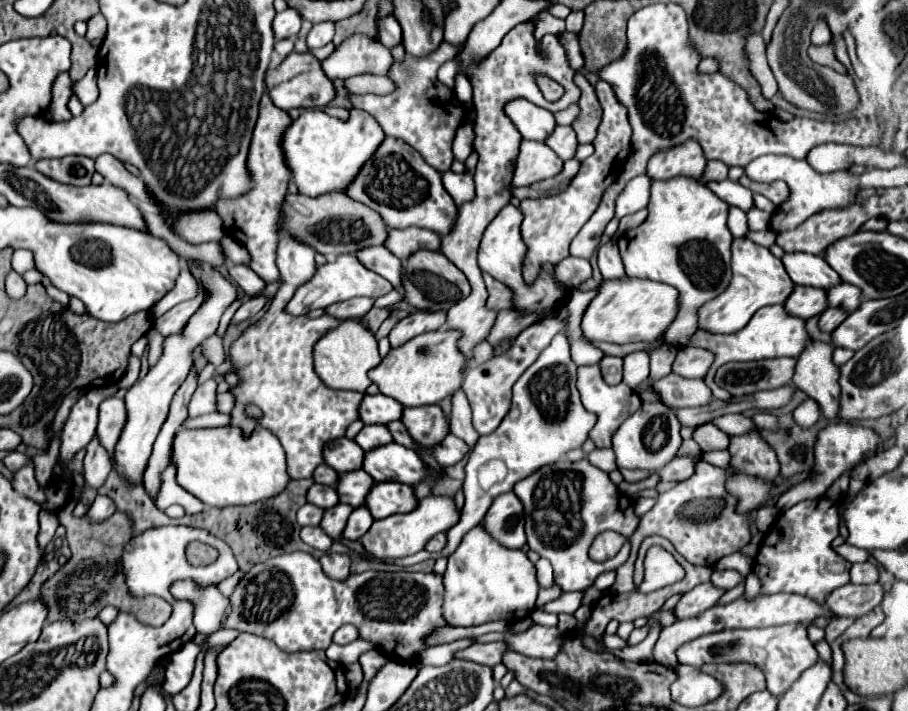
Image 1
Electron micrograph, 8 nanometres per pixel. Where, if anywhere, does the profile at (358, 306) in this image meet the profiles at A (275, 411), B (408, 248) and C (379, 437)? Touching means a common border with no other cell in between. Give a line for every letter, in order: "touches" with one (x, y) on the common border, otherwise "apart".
A: touches (335, 317)
B: apart
C: apart

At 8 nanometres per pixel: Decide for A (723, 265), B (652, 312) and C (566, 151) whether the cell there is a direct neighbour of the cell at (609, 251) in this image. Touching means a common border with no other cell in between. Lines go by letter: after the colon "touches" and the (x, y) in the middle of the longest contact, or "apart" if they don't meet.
A: touches (620, 257)
B: touches (612, 279)
C: apart

